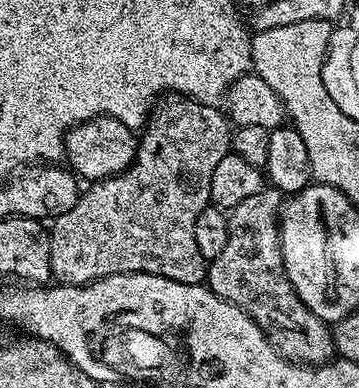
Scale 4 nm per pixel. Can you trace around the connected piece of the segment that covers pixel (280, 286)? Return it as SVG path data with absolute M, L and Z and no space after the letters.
M272 187L250 195L228 210L229 230L223 252L207 265L207 284L215 295L235 303L267 335L282 357L298 365L324 365L335 357L333 330L299 299L285 274L279 218L282 194Z

